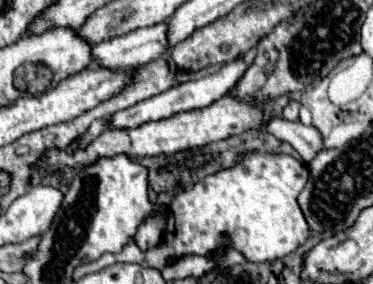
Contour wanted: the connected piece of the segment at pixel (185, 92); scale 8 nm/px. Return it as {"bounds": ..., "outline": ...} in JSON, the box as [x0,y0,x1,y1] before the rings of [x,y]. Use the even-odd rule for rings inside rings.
{"bounds":[110,57,250,129],"outline":[[[236,57],[232,63],[226,63],[214,71],[206,71],[206,73],[200,73],[198,77],[192,77],[164,93],[158,93],[156,97],[150,97],[150,99],[144,99],[120,113],[116,113],[110,123],[118,129],[132,129],[132,127],[138,127],[142,123],[148,123],[148,121],[158,121],[158,119],[166,119],[166,117],[172,117],[180,111],[192,111],[192,109],[200,109],[200,107],[208,107],[212,105],[214,101],[218,101],[220,97],[228,95],[228,91],[232,91],[236,87],[236,83],[240,81],[240,77],[246,73],[250,61],[246,61],[244,57]]]}

